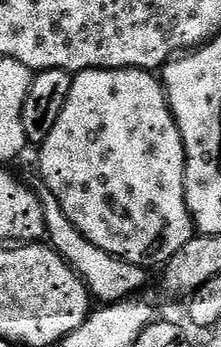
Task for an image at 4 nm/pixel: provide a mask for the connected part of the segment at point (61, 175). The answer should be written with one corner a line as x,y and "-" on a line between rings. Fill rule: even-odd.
87,68
85,72
73,75
70,86
70,98
66,98
66,106
62,106
62,114
58,114
58,122
54,130
50,130
50,138
39,145
40,176
44,179
43,187
58,202
62,214
70,218
70,222
83,234
98,250
106,250
106,254
114,254
126,262
134,262
138,266
151,269
152,264
163,266
190,242
194,235
192,215
186,206
186,150
182,142
182,134
176,125
172,108
168,105
168,96
164,92
164,85
153,73
145,72
142,68

